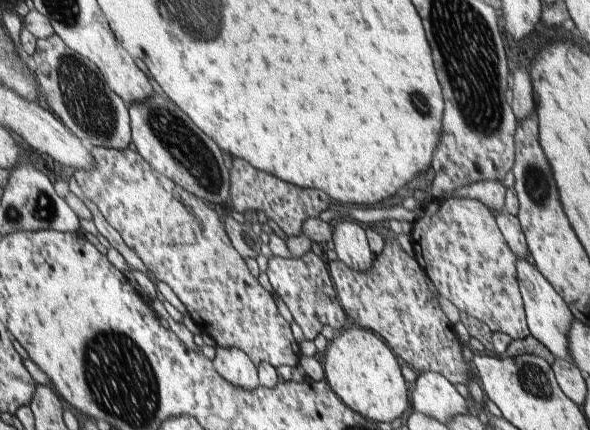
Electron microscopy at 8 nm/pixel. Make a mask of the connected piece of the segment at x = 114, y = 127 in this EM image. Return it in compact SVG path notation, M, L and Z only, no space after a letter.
M57 34L36 41L30 62L39 83L42 102L84 145L118 150L126 150L131 145L132 129L129 129L125 101L111 91L98 64L73 51Z

